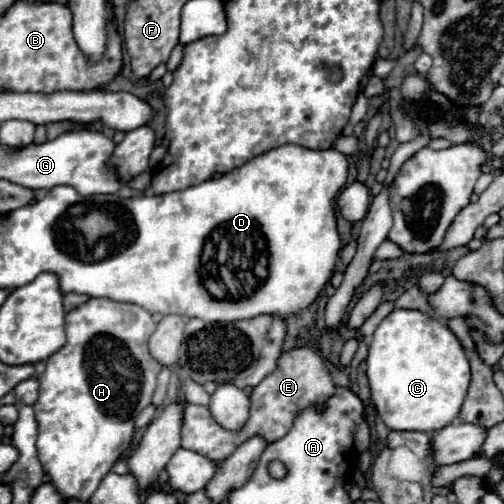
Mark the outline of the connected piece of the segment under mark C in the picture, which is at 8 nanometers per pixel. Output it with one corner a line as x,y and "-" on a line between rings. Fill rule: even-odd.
393,309
373,333
367,379
373,405
389,429
437,431
459,415
471,371
463,345
447,325
421,311

